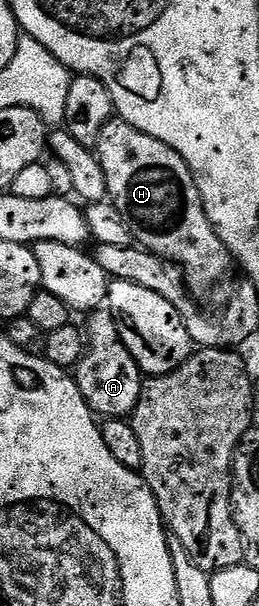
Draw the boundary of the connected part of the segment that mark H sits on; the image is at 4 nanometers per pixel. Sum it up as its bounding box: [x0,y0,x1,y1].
[97,119,233,299]

